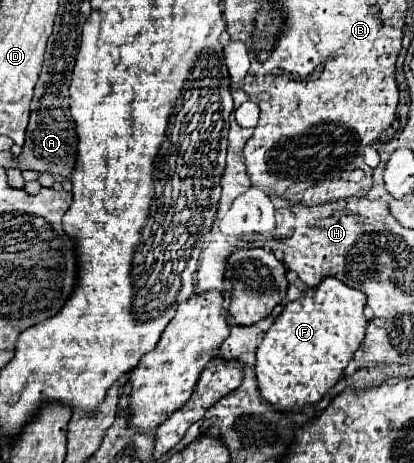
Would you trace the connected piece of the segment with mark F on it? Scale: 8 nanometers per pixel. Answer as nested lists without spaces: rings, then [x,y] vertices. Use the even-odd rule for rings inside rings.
[[[332,276],[324,278],[324,282],[312,288],[312,292],[300,296],[294,302],[288,302],[280,312],[280,316],[270,326],[270,330],[264,334],[256,350],[254,372],[258,378],[260,396],[268,404],[280,404],[280,406],[306,406],[318,402],[342,378],[348,360],[364,340],[366,332],[366,318],[362,314],[364,306],[366,306],[366,296],[362,292],[344,286],[340,280]]]

